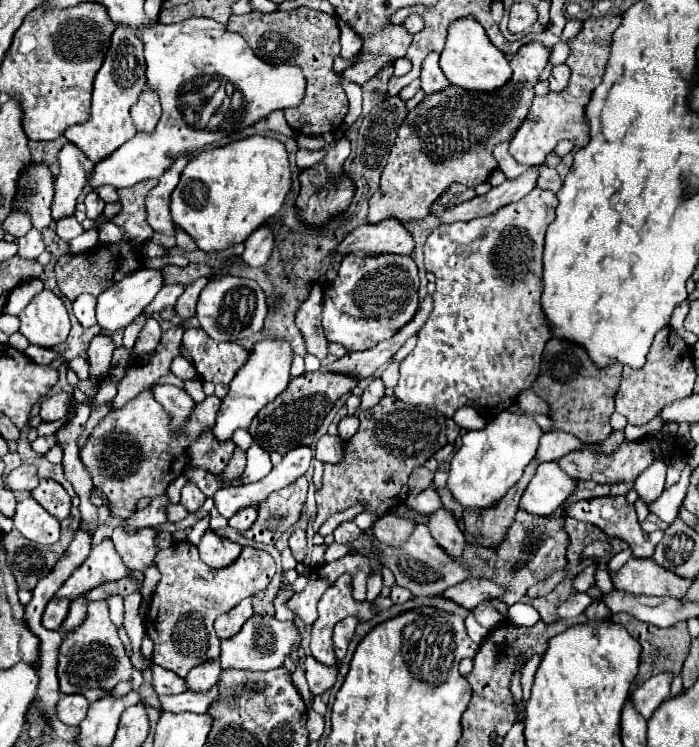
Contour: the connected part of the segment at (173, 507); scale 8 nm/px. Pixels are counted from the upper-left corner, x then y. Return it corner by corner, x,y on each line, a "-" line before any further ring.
180,503
177,504
170,504
167,507
167,522
169,523
176,523
184,519
189,512
181,505

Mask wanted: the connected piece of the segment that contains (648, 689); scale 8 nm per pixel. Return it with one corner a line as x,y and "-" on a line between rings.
659,673
631,693
631,703
645,719
651,719
655,709
669,697
671,681
673,681
671,673

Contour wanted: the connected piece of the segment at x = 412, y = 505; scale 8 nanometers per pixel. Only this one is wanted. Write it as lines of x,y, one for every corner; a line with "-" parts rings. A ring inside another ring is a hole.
427,487
425,491
421,491
421,493
415,495
415,497
409,497
409,499
405,501
405,505
407,505
409,509
415,509
415,511
421,513
421,515
431,515
431,513
435,513
437,509
443,507
441,497
439,497
439,493
437,493
433,487

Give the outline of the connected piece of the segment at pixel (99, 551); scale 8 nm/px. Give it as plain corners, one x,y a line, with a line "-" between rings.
105,539
103,543
99,543
91,549
85,563
79,567
79,571
75,571
75,575
71,575
63,583
63,587
57,591
55,597
75,601
77,597
85,595
87,591
91,591
103,583
123,579
125,575
127,575
125,563
119,559
119,555
115,555
115,547
113,547
111,539

